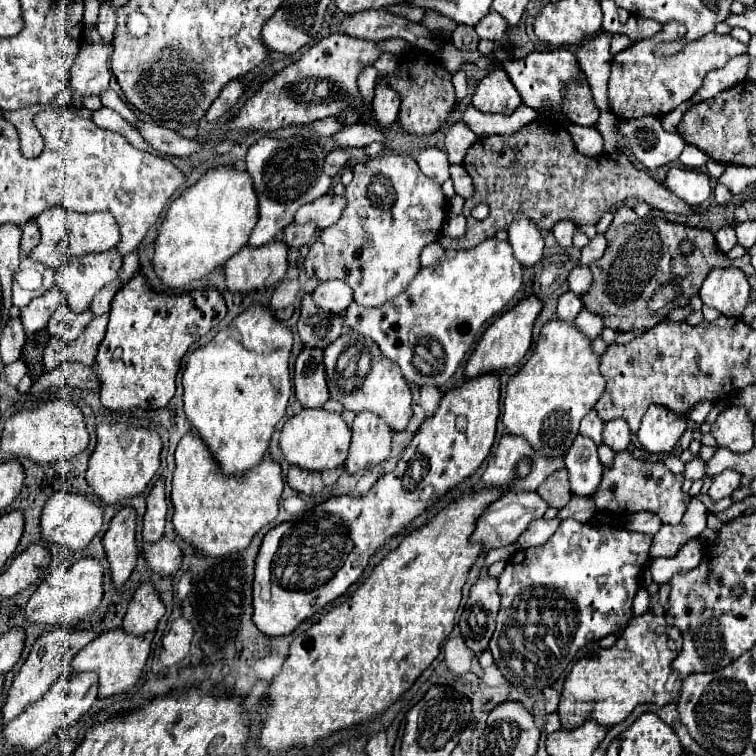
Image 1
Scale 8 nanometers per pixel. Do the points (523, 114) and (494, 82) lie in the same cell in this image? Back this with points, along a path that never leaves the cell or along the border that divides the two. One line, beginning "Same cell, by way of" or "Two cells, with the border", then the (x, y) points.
Two cells, with the border (471, 103), (480, 112), (485, 112), (486, 114), (500, 113), (506, 116), (513, 114), (516, 108), (523, 104)

